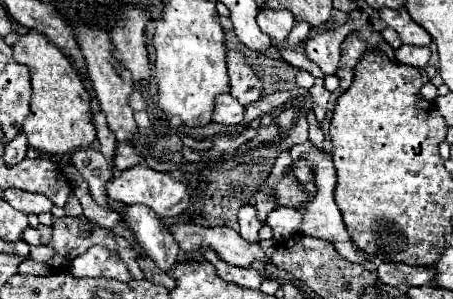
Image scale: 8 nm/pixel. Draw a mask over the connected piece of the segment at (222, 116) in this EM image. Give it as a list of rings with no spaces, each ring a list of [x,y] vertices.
[[[223,93],[215,101],[215,111],[213,111],[213,123],[221,125],[237,125],[243,121],[245,107],[229,93]]]

